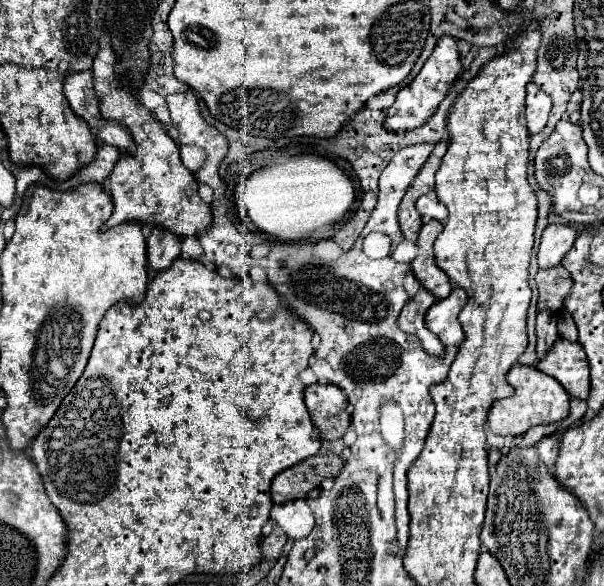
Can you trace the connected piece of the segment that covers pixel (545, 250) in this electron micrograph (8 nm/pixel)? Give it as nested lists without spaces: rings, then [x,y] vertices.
[[[567,223],[547,225],[543,231],[543,237],[541,237],[539,253],[537,253],[539,267],[547,269],[547,267],[559,265],[563,255],[571,249],[575,239],[577,239],[577,231],[573,227],[569,227]]]

